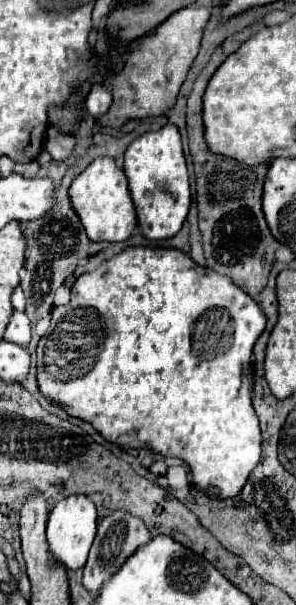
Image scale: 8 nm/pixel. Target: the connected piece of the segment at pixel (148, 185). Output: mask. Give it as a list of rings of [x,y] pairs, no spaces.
[[[166,124],[156,132],[146,132],[136,138],[124,154],[124,172],[142,234],[150,240],[164,240],[178,234],[190,208],[190,176],[178,128]]]

